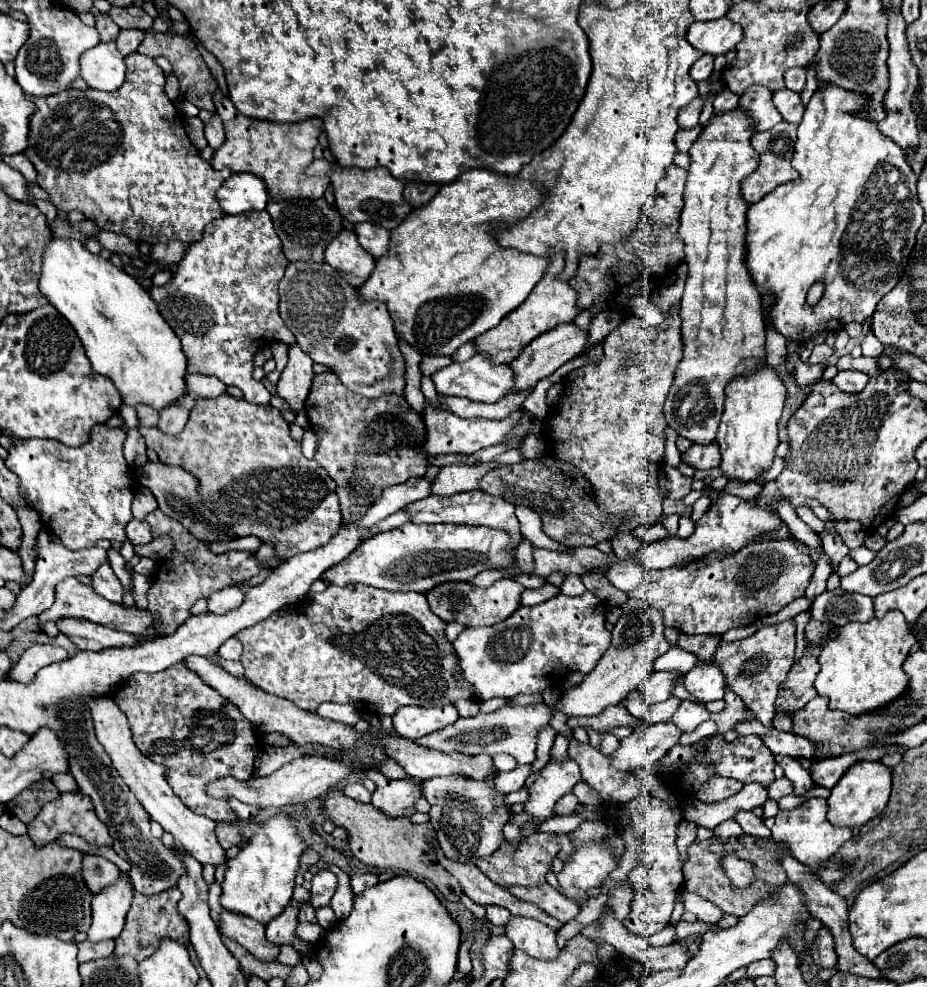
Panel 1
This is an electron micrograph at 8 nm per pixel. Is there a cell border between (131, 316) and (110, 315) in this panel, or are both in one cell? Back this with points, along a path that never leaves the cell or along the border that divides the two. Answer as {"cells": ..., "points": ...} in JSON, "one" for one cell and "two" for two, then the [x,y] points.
{"cells":"one","points":[[111,312]]}

